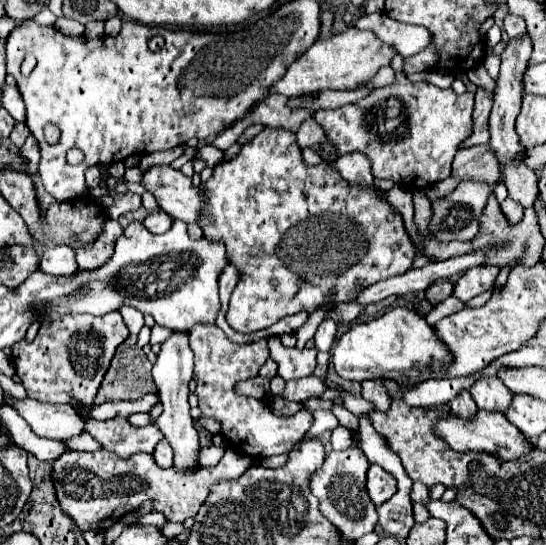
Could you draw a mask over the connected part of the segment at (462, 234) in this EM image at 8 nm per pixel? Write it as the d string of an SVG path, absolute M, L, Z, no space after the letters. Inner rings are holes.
M502 177L496 183L476 183L476 181L462 181L450 195L436 199L432 203L432 219L430 219L430 235L436 241L470 241L478 235L480 217L484 215L484 207L488 205L490 195L494 195L496 185L502 183Z

